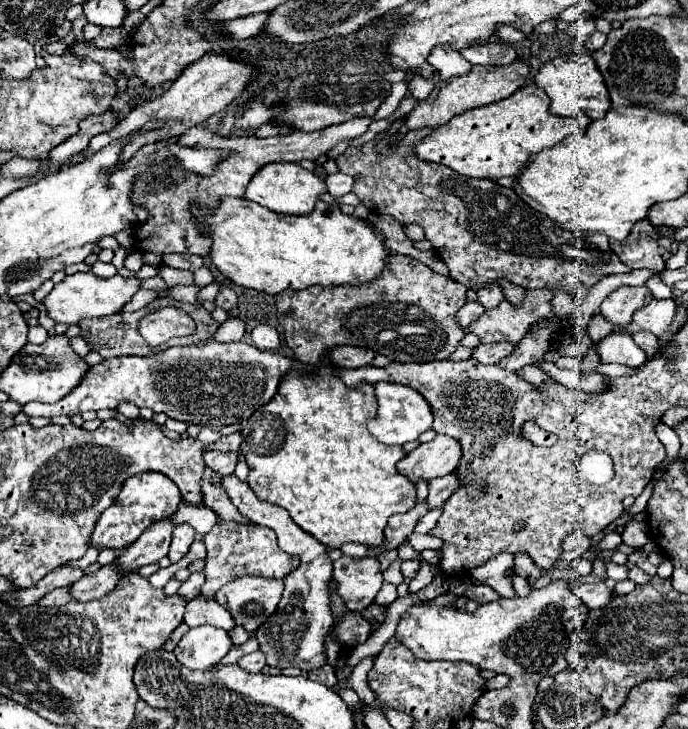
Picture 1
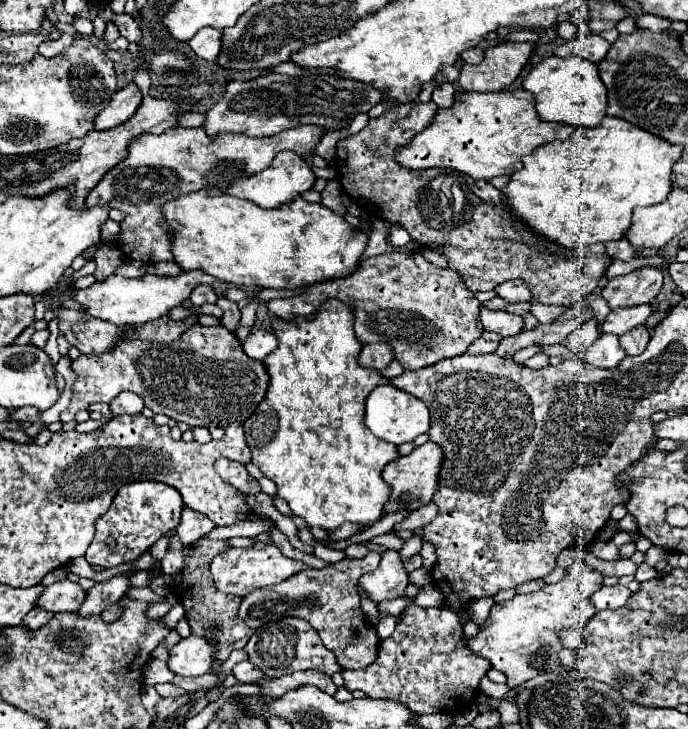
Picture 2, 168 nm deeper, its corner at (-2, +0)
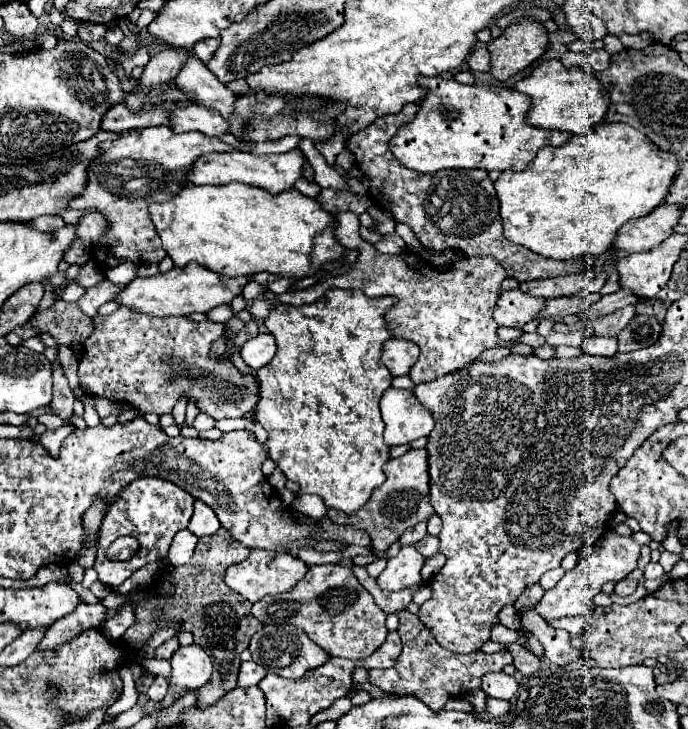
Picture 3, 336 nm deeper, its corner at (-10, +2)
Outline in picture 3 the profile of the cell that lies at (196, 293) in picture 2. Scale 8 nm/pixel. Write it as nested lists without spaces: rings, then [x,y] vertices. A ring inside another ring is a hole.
[[[224,304],[213,308],[206,313],[207,319],[215,323],[226,323],[232,316],[230,304]]]

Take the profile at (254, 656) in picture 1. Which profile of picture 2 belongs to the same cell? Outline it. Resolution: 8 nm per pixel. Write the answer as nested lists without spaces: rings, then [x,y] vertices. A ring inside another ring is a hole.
[[[243,660],[243,662],[235,664],[233,676],[237,680],[241,680],[241,682],[255,682],[255,680],[261,680],[263,678],[263,672],[259,668],[255,668],[249,660]]]

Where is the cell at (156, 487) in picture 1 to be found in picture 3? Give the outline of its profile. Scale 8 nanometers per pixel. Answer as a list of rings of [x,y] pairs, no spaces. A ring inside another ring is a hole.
[[[139,478],[133,480],[131,484],[127,484],[115,498],[115,502],[109,506],[101,530],[99,530],[99,540],[97,540],[97,560],[95,560],[95,570],[97,576],[103,584],[117,588],[121,586],[135,570],[143,568],[149,562],[157,562],[163,560],[169,552],[171,540],[173,536],[187,528],[191,514],[193,514],[193,502],[195,498],[191,494],[187,494],[183,488],[171,484],[169,480],[161,480],[161,478]],[[121,536],[133,536],[139,540],[141,548],[139,552],[127,560],[127,562],[111,562],[105,558],[105,550],[109,548],[111,542],[115,542]]]

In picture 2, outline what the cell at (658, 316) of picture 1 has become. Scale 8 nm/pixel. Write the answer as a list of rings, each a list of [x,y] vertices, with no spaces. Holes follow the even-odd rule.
[[[651,304],[611,310],[609,316],[603,322],[603,332],[621,336],[621,334],[625,334],[625,332],[629,332],[629,330],[645,324],[651,314],[653,314],[653,306]]]

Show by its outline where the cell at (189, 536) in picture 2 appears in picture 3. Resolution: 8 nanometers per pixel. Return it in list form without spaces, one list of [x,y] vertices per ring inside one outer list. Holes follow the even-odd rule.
[[[195,500],[195,512],[189,522],[189,530],[195,536],[211,536],[219,528],[221,528],[221,522],[217,520],[217,514],[213,512],[213,508],[203,504],[201,500]]]

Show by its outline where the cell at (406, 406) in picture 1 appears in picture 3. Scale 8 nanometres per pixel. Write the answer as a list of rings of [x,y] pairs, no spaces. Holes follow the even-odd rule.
[[[389,388],[381,396],[381,416],[385,422],[385,444],[399,446],[429,436],[433,416],[425,410],[411,390]]]

